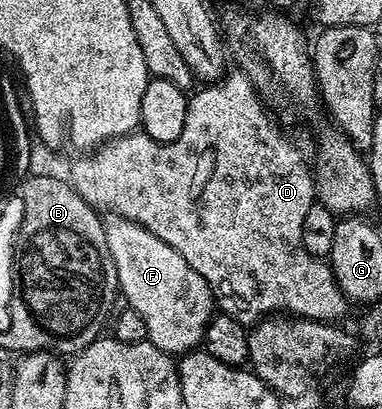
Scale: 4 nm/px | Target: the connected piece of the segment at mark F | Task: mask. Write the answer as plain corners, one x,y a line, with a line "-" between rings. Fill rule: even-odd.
111,213
105,214
103,220
106,245
110,245
110,253
120,282
119,294
123,302
125,299
128,302
125,304
136,311
138,317
142,317
146,324
147,342
167,351
173,357
197,350
204,342
204,334
214,314
212,290
206,285
204,278
194,269
190,269
186,257
182,257
178,249
166,245
166,241
158,241
158,237
154,237
154,233
150,233
142,225

